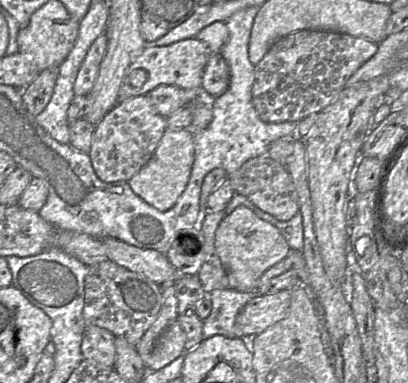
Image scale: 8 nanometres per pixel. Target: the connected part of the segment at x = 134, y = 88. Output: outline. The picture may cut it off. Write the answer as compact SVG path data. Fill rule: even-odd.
M196 37L166 46L145 46L125 72L118 93L118 102L146 95L160 85L201 89L202 77L210 54L208 46Z

